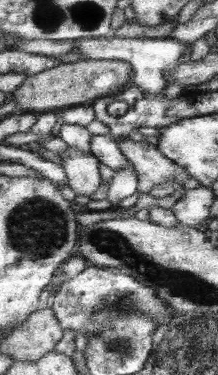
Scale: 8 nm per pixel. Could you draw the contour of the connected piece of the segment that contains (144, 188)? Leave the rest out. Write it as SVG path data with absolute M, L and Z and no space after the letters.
M119 137L118 141L124 155L139 172L141 193L149 193L164 182L176 180L185 184L185 180L189 180L189 171L169 160L155 145L145 141L136 142L127 137Z

